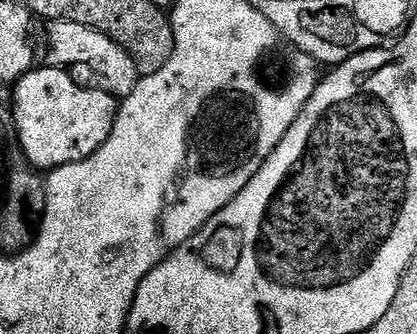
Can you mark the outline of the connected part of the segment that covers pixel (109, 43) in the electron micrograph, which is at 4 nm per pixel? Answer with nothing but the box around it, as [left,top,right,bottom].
[48,21,141,99]

